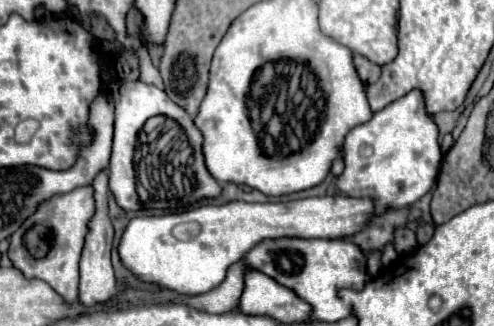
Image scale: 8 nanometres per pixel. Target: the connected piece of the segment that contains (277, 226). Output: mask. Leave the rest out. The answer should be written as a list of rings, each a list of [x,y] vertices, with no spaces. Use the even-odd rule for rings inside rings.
[[[344,195],[308,197],[288,203],[246,203],[228,201],[224,205],[200,205],[184,213],[142,215],[126,225],[118,255],[122,265],[140,281],[180,295],[202,295],[218,287],[230,265],[240,261],[244,253],[264,239],[300,237],[300,239],[338,239],[354,235],[374,217],[372,199],[352,199]],[[196,223],[200,231],[178,239],[172,231],[178,225]]]

